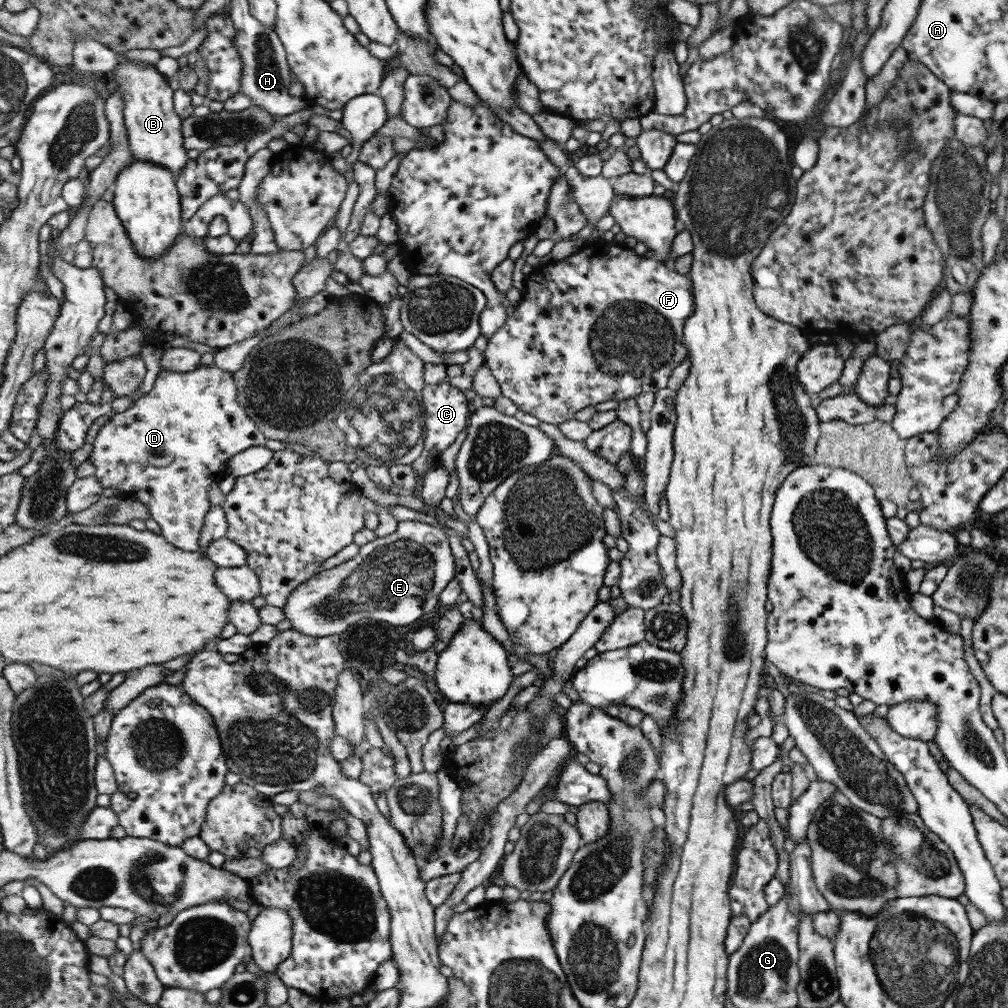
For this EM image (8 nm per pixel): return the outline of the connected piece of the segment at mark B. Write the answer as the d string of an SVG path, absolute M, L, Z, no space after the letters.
M123 62L114 71L117 90L125 103L125 124L135 159L151 161L169 167L178 178L187 164L187 149L182 131L184 118L179 116L174 103L174 91L169 80L155 66L145 62Z

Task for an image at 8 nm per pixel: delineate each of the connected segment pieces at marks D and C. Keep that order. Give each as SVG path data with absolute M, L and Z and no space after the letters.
M213 362L193 372L163 370L147 394L136 396L127 410L110 416L98 431L89 458L97 466L93 475L103 488L115 488L119 496L141 501L149 508L149 515L159 524L167 542L185 552L197 552L201 550L202 531L211 510L211 484L218 484L229 475L225 465L230 458L249 447L265 446L267 439L240 405L234 373Z
M448 378L436 385L427 385L423 389L423 407L426 412L426 423L425 432L426 437L424 438L424 449L422 453L416 458L416 460L411 464L413 470L417 472L417 486L421 488L419 497L422 496L423 487L425 484L425 475L428 474L429 469L435 463L442 460L443 453L457 440L457 437L465 428L467 424L470 423L469 412L469 401L467 396L463 394L463 391L456 387Z

